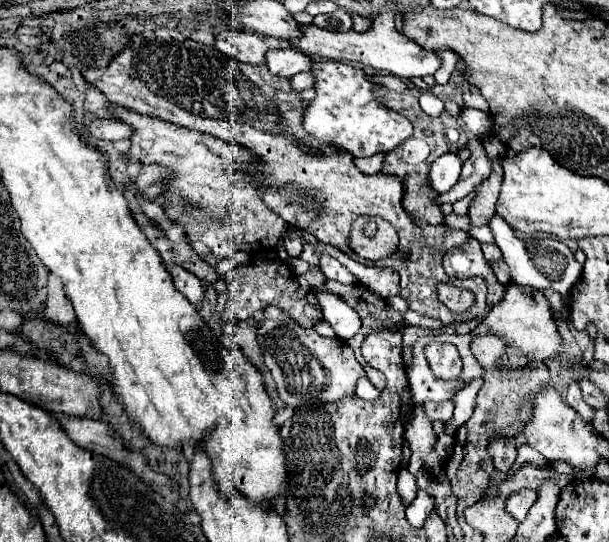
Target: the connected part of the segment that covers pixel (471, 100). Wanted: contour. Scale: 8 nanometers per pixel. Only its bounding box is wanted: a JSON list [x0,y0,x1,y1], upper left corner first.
[463,92,489,112]

